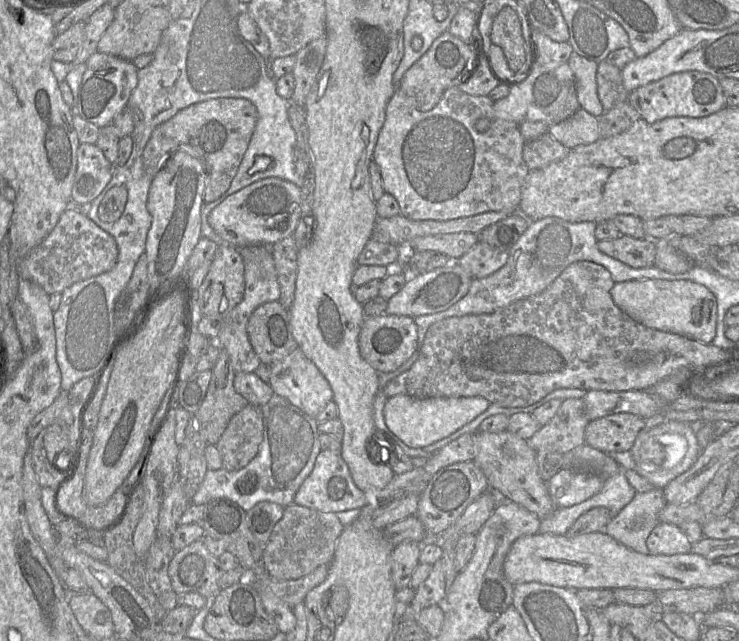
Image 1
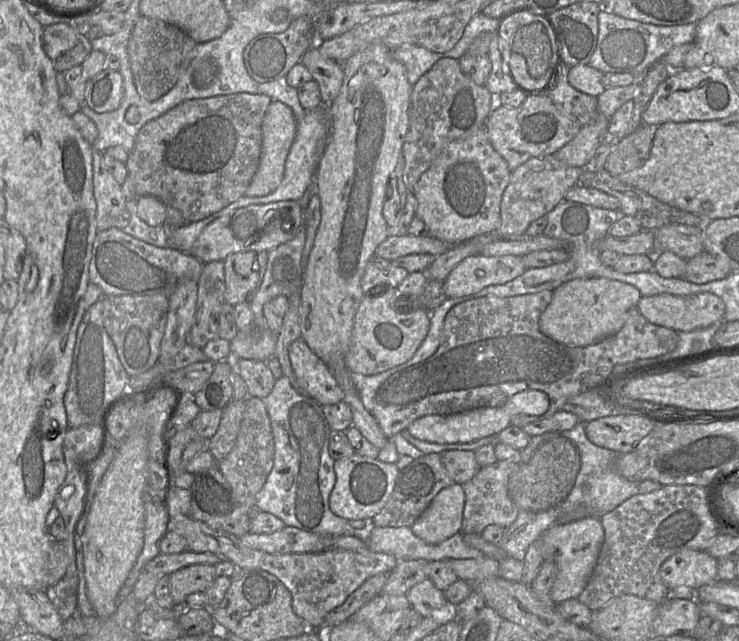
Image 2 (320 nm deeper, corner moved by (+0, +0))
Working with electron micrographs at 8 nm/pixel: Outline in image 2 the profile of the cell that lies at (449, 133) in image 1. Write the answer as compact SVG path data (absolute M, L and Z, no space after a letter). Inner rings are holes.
M486 121L470 135L450 143L421 175L412 191L417 201L416 215L427 225L431 236L451 246L493 232L501 222L500 205L510 176L511 170L506 160L491 144Z

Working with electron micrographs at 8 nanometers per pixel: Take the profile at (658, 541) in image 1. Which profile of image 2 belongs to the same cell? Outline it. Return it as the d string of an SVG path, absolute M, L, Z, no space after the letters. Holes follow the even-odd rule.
M681 550L660 567L660 577L671 591L680 586L697 590L718 580L718 562L708 551Z

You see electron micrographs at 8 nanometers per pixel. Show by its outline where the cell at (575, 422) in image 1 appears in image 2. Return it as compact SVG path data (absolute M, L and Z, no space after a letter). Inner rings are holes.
M498 460L494 464L480 467L471 480L461 484L465 492L460 531L462 534L481 534L489 525L500 525L507 528L516 520L519 509L509 496L508 484L517 465L510 461Z

